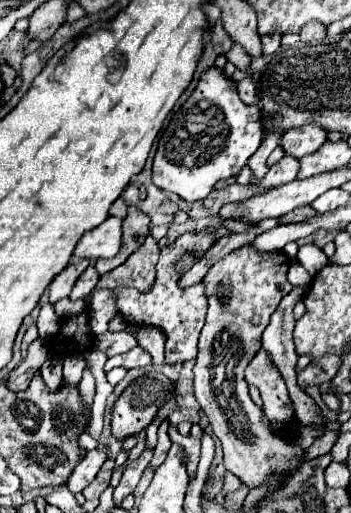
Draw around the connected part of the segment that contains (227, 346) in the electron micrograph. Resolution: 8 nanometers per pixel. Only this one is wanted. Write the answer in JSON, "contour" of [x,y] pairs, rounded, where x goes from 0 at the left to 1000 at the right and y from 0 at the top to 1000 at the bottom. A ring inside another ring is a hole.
{"contour":[[[692,480],[652,491],[595,526],[595,538],[578,542],[578,558],[595,585],[595,608],[590,608],[590,628],[567,655],[567,690],[556,698],[556,717],[550,717],[556,776],[573,788],[584,811],[595,815],[613,850],[635,865],[641,912],[664,920],[709,951],[738,947],[772,920],[806,920],[806,928],[818,928],[829,916],[852,908],[852,893],[863,889],[863,873],[840,865],[835,854],[789,842],[778,827],[761,819],[755,803],[721,788],[709,772],[709,749],[698,741],[698,717],[744,678],[744,651],[766,632],[772,612],[789,604],[801,581],[823,573],[823,565],[835,561],[818,546],[818,522],[823,507],[806,491],[721,491],[721,483]]]}

